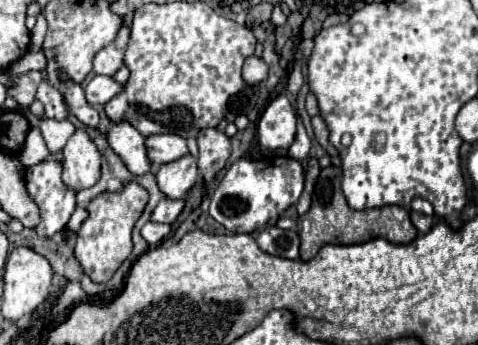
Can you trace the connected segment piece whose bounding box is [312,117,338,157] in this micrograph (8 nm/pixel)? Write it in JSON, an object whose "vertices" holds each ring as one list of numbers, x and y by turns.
{"vertices":[[312,117,312,125,314,125,314,133,316,133,316,139,320,141,320,145,328,151,328,155,330,157,336,157,338,155,338,151,332,147,332,143,328,141,328,129,326,129,326,123,324,123,324,119,322,117]]}

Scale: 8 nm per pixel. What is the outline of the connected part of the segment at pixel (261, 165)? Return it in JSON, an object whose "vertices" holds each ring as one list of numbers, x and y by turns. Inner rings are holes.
{"vertices":[[284,157,280,161,238,159,224,173,210,201,210,215,234,233,254,233,278,221,280,215,298,201,304,187,304,169,300,161]]}

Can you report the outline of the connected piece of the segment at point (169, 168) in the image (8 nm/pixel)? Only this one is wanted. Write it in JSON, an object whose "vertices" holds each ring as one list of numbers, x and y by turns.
{"vertices":[[186,155,184,159,178,159,174,163,166,163,158,169,156,181,160,191,168,199,184,199,186,193,196,185,198,181,198,169,196,159,192,155]]}

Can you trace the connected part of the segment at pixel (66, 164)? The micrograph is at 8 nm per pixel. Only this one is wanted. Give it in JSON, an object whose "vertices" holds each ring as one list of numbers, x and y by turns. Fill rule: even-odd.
{"vertices":[[78,129,62,149,62,181,68,189,80,191,100,179,100,153,86,131]]}

